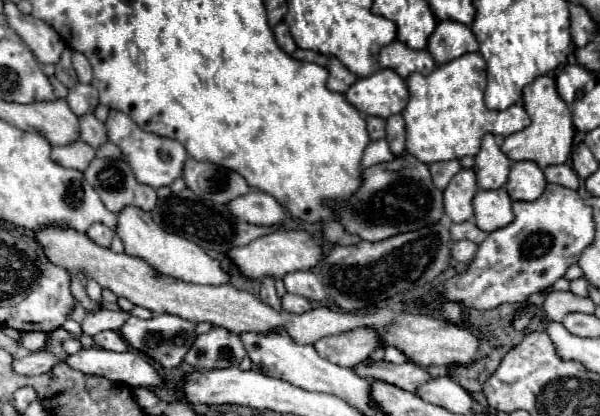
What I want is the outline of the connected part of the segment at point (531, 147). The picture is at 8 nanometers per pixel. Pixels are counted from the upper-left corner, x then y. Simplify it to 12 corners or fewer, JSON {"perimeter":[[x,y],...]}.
{"perimeter":[[553,76],[523,88],[531,126],[501,146],[513,162],[565,164],[575,126]]}

